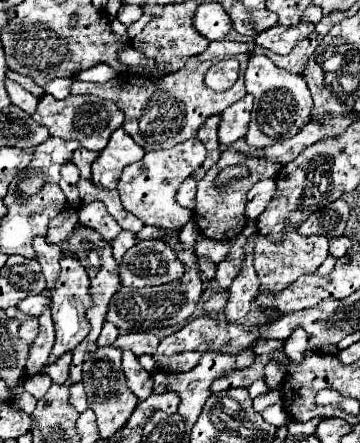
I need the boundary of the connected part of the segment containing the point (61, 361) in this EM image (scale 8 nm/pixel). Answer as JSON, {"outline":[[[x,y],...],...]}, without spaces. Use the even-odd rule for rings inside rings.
{"outline":[[[63,353],[55,363],[47,367],[47,375],[53,379],[53,383],[63,385],[69,379],[69,365],[71,365],[71,353]]]}

